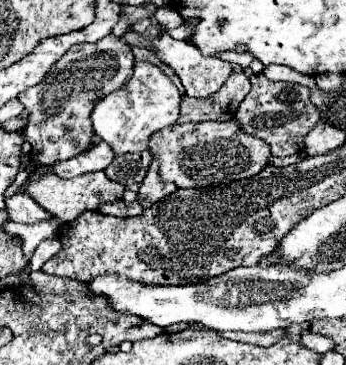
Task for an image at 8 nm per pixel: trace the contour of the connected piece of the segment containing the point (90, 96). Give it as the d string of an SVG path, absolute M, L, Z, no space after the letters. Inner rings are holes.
M110 34L94 44L74 44L40 84L22 92L18 100L28 110L24 138L32 144L34 160L42 166L52 166L58 160L74 158L76 154L92 148L94 134L90 112L100 98L128 82L132 66L132 48L122 38ZM50 106L60 106L64 112L50 112Z

